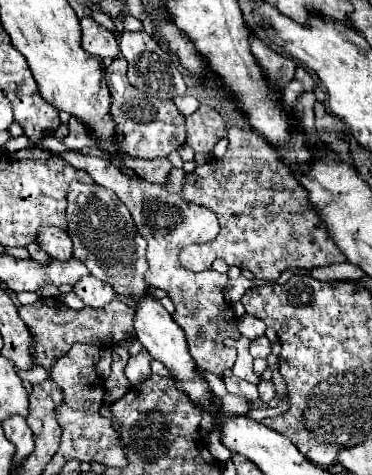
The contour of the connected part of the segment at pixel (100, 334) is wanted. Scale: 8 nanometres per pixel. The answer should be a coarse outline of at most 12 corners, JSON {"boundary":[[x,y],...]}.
{"boundary":[[38,298],[18,312],[36,364],[52,370],[74,342],[106,348],[134,338],[134,308],[72,310]]}

